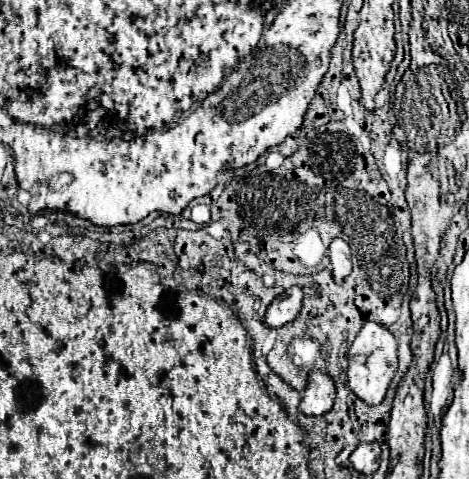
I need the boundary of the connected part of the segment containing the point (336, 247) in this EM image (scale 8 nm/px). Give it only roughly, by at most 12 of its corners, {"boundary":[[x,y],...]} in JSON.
{"boundary":[[334,238],[328,248],[334,280],[342,282],[350,266],[350,246]]}

